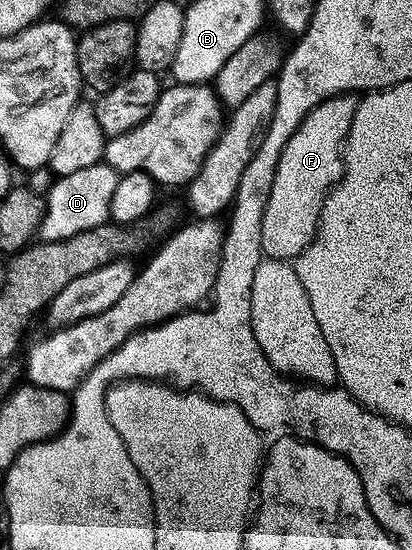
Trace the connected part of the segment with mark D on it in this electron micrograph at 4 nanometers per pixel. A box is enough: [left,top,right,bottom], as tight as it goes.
[40,162,119,240]

